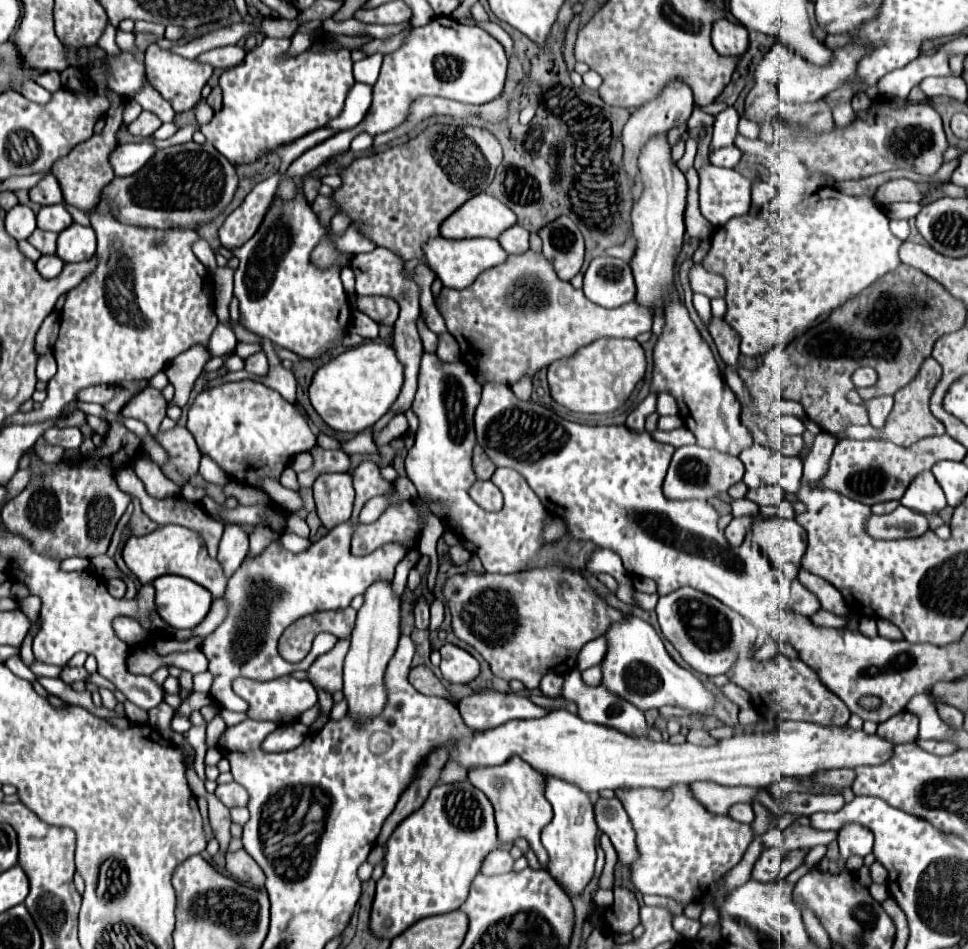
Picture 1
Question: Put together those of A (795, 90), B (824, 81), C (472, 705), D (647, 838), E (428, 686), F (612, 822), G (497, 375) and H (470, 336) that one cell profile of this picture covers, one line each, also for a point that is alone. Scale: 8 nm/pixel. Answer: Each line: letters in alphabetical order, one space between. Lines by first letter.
A B
C
D
E
F
G H

